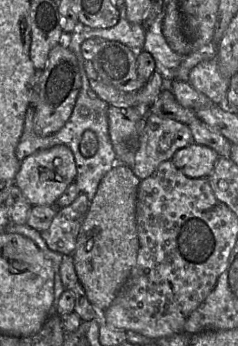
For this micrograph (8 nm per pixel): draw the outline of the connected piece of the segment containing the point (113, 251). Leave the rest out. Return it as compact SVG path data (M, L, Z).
M116 165L103 177L90 202L72 254L79 282L99 314L112 304L136 264L139 250L136 202L140 182L127 165Z

